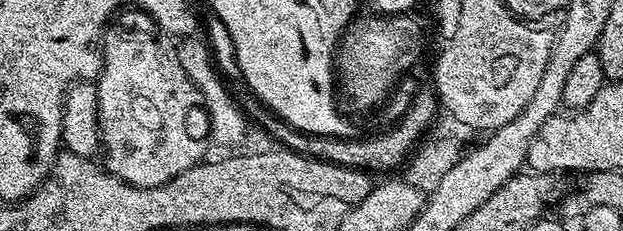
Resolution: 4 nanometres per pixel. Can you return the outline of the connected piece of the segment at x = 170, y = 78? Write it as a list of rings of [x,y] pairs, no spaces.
[[[114,28],[106,29],[103,39],[103,61],[101,63],[101,73],[95,79],[97,87],[97,123],[99,124],[99,132],[101,133],[101,150],[105,154],[105,162],[103,166],[108,173],[113,174],[119,180],[123,180],[132,186],[139,188],[155,188],[167,184],[167,180],[171,180],[175,176],[179,176],[183,172],[187,172],[193,166],[198,165],[202,161],[201,142],[197,138],[189,135],[189,126],[185,123],[185,117],[189,114],[189,109],[193,105],[198,105],[199,91],[194,82],[187,76],[187,72],[183,72],[183,64],[179,64],[179,56],[177,55],[177,47],[172,37],[166,36],[161,32],[152,32],[153,34],[120,34]]]

